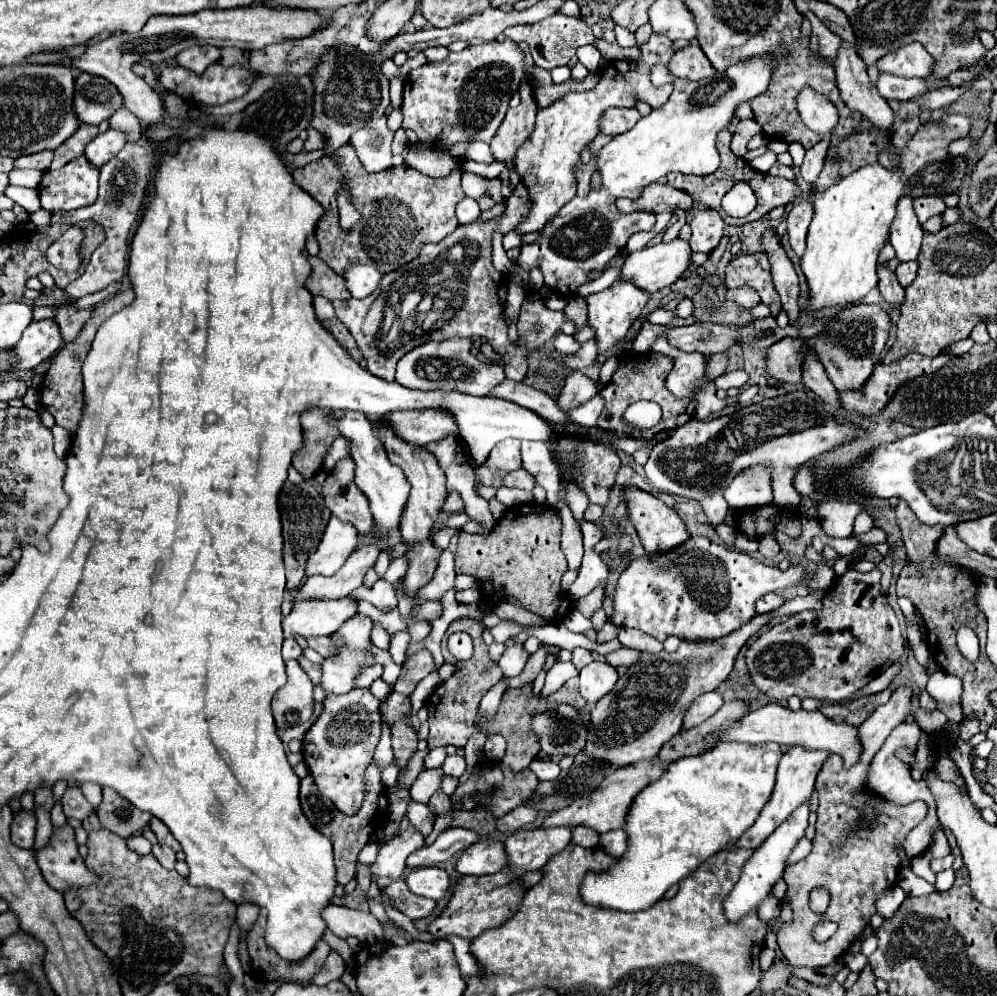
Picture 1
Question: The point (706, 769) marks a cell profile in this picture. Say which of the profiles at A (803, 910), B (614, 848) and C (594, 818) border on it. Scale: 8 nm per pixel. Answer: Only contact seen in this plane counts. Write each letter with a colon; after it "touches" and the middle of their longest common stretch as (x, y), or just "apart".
A: apart
B: touches (628, 843)
C: touches (640, 793)

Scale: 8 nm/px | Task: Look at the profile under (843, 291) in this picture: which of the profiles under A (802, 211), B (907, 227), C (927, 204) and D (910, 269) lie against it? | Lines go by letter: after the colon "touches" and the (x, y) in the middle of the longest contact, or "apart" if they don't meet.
A: touches (808, 227)
B: touches (896, 214)
C: touches (927, 195)
D: apart

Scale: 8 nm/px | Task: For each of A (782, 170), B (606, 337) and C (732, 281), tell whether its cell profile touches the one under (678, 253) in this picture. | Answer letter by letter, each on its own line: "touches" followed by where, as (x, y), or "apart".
A: apart
B: touches (636, 284)
C: apart

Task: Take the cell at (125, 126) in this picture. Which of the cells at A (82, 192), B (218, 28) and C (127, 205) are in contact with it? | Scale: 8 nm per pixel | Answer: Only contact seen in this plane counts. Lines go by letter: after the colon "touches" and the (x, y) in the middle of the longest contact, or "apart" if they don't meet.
A: apart
B: touches (135, 115)
C: touches (134, 142)

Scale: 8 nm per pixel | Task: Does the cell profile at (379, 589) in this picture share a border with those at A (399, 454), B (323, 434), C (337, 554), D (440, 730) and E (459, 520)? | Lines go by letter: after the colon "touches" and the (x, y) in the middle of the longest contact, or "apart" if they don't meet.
A: touches (395, 595)
B: apart
C: apart
D: apart
E: apart

